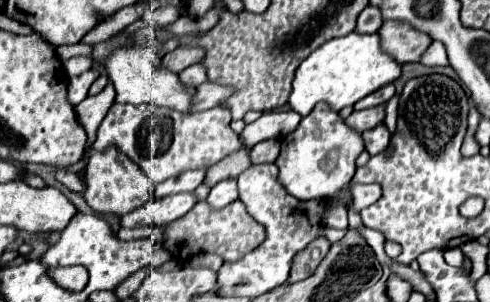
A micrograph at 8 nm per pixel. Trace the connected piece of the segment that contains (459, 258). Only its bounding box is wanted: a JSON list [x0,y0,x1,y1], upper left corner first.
[443,248,465,266]

